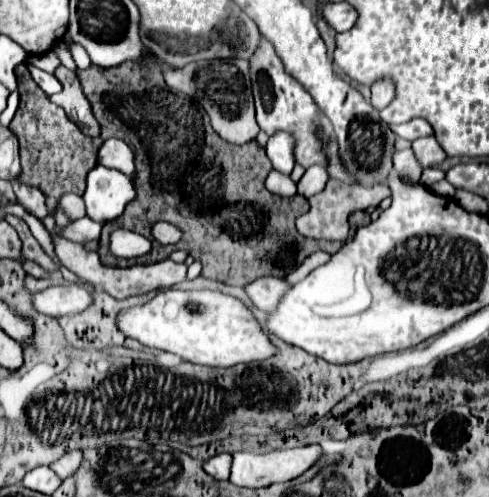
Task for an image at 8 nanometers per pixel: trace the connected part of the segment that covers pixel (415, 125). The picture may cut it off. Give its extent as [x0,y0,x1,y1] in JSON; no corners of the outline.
[392,119,432,141]

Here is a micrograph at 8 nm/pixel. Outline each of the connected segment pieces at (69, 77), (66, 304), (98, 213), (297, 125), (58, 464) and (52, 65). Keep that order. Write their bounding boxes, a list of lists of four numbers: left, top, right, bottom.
[[50,67,100,137],[32,285,90,317],[84,165,136,223],[250,37,326,167],[50,451,82,479],[28,51,62,73]]

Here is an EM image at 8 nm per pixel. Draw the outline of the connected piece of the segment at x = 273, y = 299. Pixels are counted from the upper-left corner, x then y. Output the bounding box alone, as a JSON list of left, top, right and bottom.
[244,277,290,311]

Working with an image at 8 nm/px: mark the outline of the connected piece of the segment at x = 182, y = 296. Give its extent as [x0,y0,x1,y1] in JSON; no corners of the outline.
[116,289,276,367]

